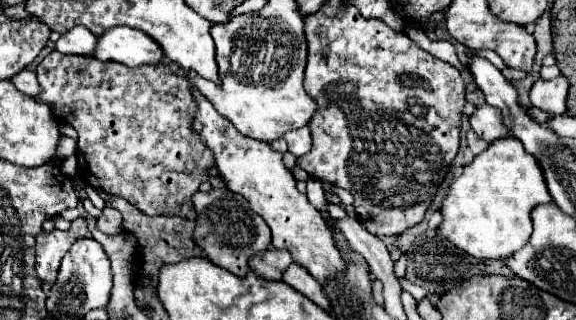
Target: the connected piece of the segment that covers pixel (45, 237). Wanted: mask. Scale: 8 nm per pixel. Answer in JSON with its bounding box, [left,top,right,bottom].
[37,218,87,286]

